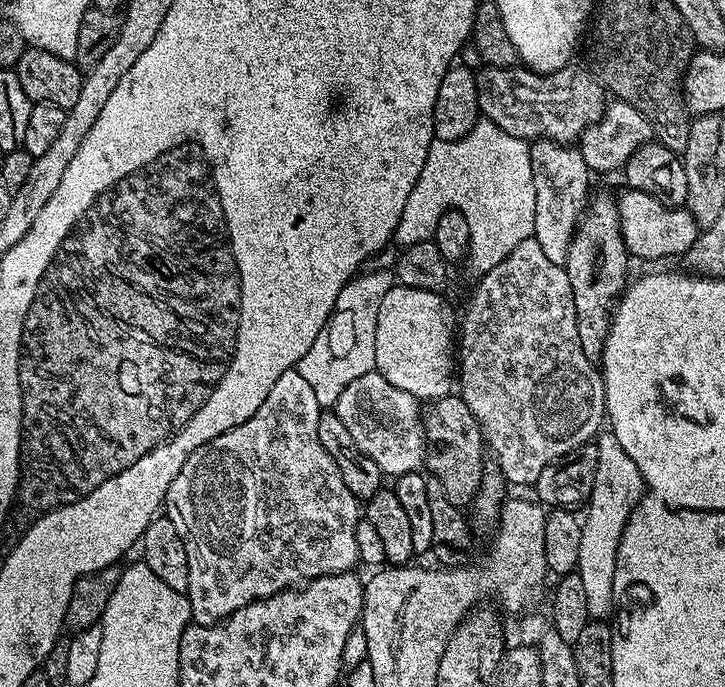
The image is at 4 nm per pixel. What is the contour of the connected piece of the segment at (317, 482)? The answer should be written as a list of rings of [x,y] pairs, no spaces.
[[[295,368],[286,370],[282,378],[274,382],[270,394],[266,394],[266,402],[262,402],[262,406],[258,406],[258,410],[254,410],[254,414],[250,414],[246,422],[198,446],[198,450],[194,450],[190,458],[186,458],[182,470],[178,470],[178,478],[170,482],[166,508],[174,526],[178,526],[178,534],[182,534],[182,542],[186,546],[186,562],[190,570],[186,595],[192,607],[195,623],[215,624],[256,600],[265,600],[268,596],[295,589],[307,581],[317,580],[319,576],[350,572],[357,567],[359,550],[358,542],[355,541],[355,528],[362,519],[362,504],[354,494],[350,494],[350,490],[346,490],[346,482],[342,482],[342,474],[338,474],[334,458],[328,453],[326,446],[318,442],[318,418],[321,411],[322,406],[318,398],[314,398],[314,390],[306,383],[306,378],[302,378],[302,374]]]

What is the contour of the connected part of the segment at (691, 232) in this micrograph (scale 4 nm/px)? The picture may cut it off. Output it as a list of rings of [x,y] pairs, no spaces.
[[[625,187],[624,193],[616,196],[620,233],[624,245],[628,247],[629,257],[640,260],[664,260],[667,256],[683,257],[694,246],[701,234],[701,226],[694,222],[687,207],[664,204],[650,194],[642,194],[642,190]]]

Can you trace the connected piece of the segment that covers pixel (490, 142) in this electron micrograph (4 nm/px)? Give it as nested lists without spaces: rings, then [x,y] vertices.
[[[477,119],[476,125],[457,140],[433,139],[426,166],[406,198],[406,207],[396,227],[395,243],[407,246],[435,237],[438,218],[449,208],[460,208],[472,192],[472,246],[470,261],[477,273],[490,271],[518,242],[533,239],[534,178],[530,174],[530,144],[499,129],[494,122]]]

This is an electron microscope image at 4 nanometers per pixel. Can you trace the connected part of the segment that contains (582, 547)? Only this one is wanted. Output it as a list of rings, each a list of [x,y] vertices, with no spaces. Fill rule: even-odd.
[[[601,431],[595,445],[598,450],[598,474],[594,474],[594,490],[586,501],[588,513],[582,516],[582,543],[578,546],[575,571],[582,578],[589,617],[600,622],[613,615],[614,566],[618,562],[618,546],[630,514],[640,503],[640,497],[645,495],[646,485],[638,466],[634,466],[634,458],[622,450],[618,438],[614,438],[611,431]]]

